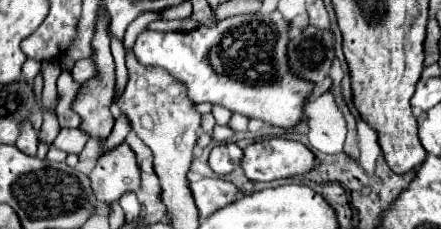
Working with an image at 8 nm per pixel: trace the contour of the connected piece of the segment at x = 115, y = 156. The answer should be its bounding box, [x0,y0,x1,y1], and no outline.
[88,142,140,202]

